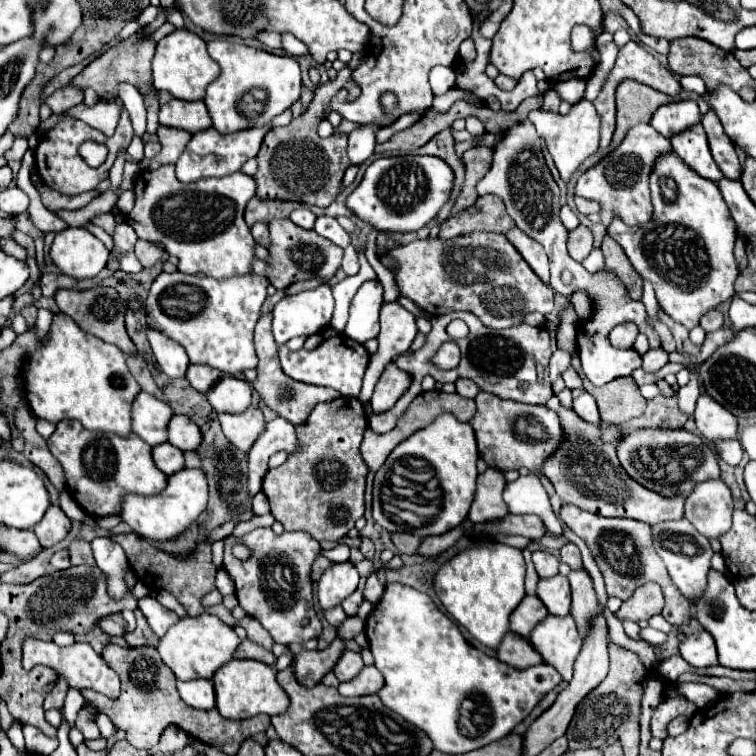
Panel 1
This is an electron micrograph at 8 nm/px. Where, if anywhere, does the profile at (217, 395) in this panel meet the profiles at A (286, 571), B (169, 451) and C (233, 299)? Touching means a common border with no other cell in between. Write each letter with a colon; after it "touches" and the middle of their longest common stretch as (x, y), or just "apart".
A: apart
B: apart
C: touches (232, 375)

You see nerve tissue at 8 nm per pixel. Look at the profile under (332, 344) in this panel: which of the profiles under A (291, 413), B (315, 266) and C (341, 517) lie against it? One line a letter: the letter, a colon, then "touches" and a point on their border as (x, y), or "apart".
A: touches (302, 381)
B: apart
C: touches (348, 397)

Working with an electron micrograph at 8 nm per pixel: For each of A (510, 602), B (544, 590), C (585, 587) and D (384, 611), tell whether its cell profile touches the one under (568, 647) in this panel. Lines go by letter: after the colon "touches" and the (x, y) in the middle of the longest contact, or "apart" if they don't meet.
A: apart
B: touches (558, 615)
C: touches (576, 625)
D: touches (554, 669)

